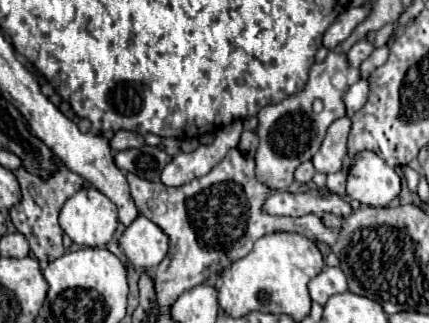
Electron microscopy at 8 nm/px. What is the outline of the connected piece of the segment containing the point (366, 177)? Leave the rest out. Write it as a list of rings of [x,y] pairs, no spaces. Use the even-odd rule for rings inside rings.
[[[360,151],[348,167],[346,191],[362,205],[386,207],[400,193],[400,177],[376,153]]]

